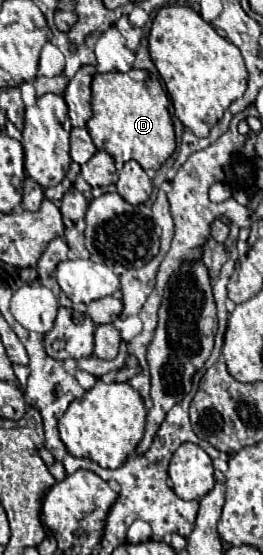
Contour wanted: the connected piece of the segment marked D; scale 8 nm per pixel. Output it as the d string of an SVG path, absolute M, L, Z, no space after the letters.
M143 69L127 73L97 73L93 77L93 117L87 121L87 131L97 149L107 151L117 165L129 159L137 161L145 171L157 171L175 151L175 133L169 115L170 100L162 83Z

